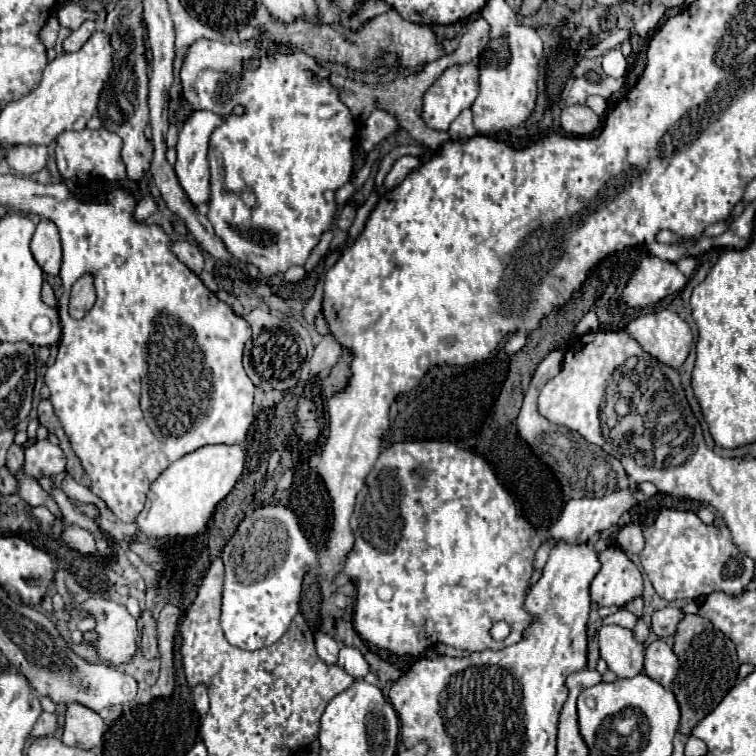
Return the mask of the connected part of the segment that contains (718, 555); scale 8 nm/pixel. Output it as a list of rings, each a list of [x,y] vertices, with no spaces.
[[[664,508],[654,524],[644,530],[646,548],[640,552],[640,564],[646,570],[656,594],[672,600],[700,600],[712,592],[740,596],[754,580],[754,560],[740,552],[728,528],[704,524],[698,514]]]

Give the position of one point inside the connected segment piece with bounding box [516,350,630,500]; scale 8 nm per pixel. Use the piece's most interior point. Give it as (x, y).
(584, 469)

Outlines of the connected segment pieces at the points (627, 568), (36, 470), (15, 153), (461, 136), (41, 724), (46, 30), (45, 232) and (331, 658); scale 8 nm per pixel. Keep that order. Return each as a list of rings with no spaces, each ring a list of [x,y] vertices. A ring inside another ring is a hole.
[[[616,546],[600,552],[602,568],[592,580],[592,600],[600,606],[624,606],[642,596],[642,574]]]
[[[38,440],[27,446],[25,459],[20,474],[40,480],[44,476],[56,476],[58,472],[66,472],[66,456],[60,446],[53,445],[48,440]]]
[[[8,146],[4,152],[8,166],[22,176],[30,176],[46,166],[48,148],[46,146]]]
[[[462,110],[458,114],[458,118],[450,124],[448,134],[450,134],[452,140],[466,140],[466,138],[476,136],[476,130],[472,126],[472,114],[470,114],[470,110]]]
[[[44,712],[44,714],[38,718],[38,722],[34,724],[30,736],[32,736],[32,738],[40,738],[40,736],[48,736],[48,734],[52,734],[54,730],[56,730],[56,716]]]
[[[52,16],[52,18],[44,24],[44,28],[42,28],[42,32],[40,32],[40,40],[42,40],[42,44],[44,44],[48,50],[54,48],[58,30],[60,30],[60,24],[58,24],[58,20]]]
[[[48,218],[40,220],[40,224],[36,226],[36,232],[32,236],[30,248],[32,248],[34,260],[38,262],[42,272],[50,274],[50,276],[58,276],[60,264],[62,264],[62,248],[60,248],[58,226],[52,220],[48,220]]]
[[[318,632],[316,634],[316,652],[318,656],[326,662],[326,664],[334,664],[338,660],[338,652],[340,652],[340,644],[330,638],[328,634],[322,634]]]

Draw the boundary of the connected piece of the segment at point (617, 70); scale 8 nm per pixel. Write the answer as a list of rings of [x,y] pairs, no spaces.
[[[612,50],[603,56],[602,68],[606,75],[622,78],[626,74],[626,60],[622,58],[622,54],[618,50]]]

